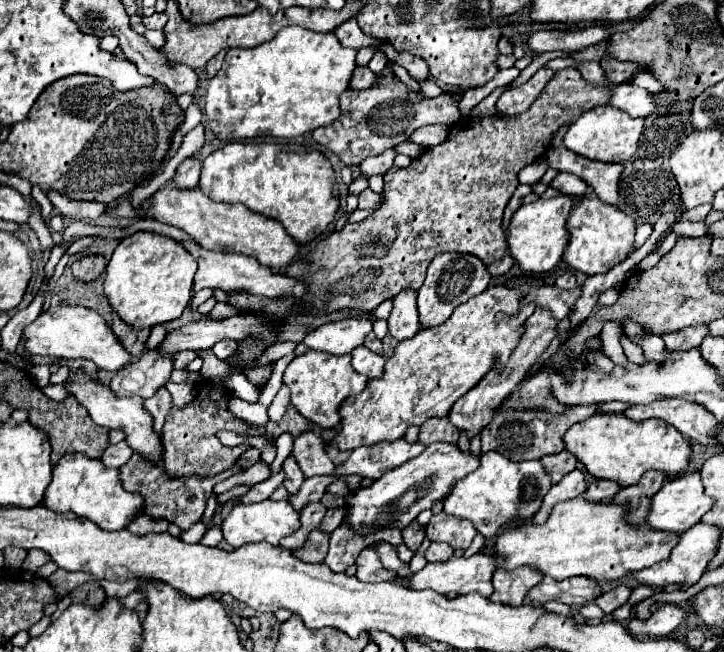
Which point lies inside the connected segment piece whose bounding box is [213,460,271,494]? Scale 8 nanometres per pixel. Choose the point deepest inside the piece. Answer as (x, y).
(259, 471)

